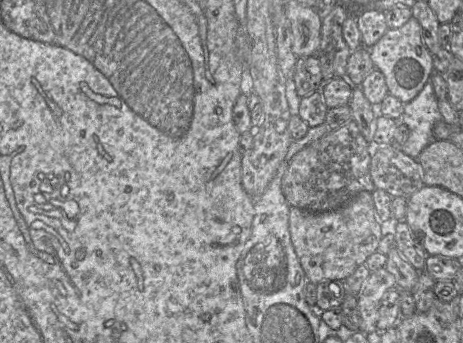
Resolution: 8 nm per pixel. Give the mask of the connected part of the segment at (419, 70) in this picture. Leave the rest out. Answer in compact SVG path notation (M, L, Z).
M413 17L400 28L389 28L369 48L369 54L375 69L384 75L389 93L403 104L410 102L419 94L425 84L430 81L434 70L431 53L422 40L420 24Z

